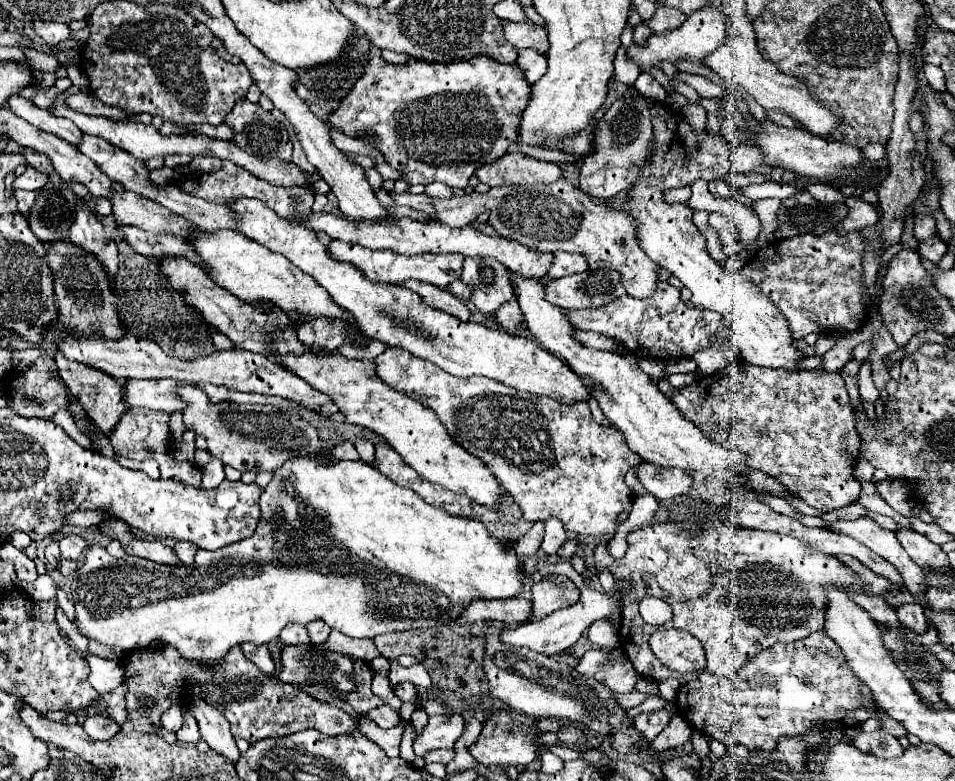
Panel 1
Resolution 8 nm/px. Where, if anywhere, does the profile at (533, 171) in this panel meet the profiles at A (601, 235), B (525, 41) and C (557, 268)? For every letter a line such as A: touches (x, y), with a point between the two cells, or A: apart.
A: touches (527, 183)
B: apart
C: apart

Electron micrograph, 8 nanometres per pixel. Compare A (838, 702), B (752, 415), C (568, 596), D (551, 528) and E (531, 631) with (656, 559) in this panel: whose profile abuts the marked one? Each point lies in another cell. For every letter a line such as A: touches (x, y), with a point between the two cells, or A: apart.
A: touches (759, 651)
B: apart
C: apart
D: apart
E: touches (620, 599)

